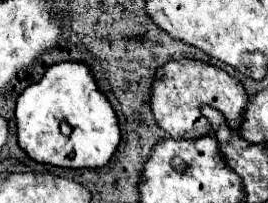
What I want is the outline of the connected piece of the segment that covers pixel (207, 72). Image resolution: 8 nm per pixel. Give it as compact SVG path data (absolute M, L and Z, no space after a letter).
M191 59L169 61L157 71L151 89L153 117L159 123L159 127L165 129L173 139L201 139L211 133L211 125L201 113L203 105L221 109L223 115L227 117L229 127L239 131L247 103L249 99L245 87L227 71L213 67L205 61L191 61Z

